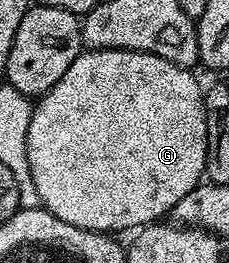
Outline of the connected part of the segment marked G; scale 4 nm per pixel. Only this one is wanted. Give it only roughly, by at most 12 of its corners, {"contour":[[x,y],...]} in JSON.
{"contour":[[88,50],[34,102],[38,201],[157,223],[206,172],[203,83]]}

